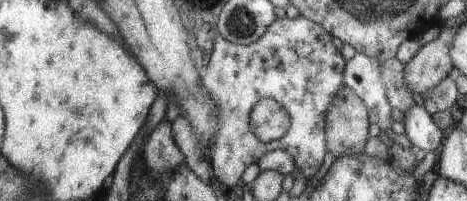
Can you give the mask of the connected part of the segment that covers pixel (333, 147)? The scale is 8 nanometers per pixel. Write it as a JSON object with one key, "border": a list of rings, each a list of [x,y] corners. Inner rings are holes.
{"border":[[[342,86],[328,110],[327,149],[336,159],[362,154],[370,139],[370,124],[369,110],[362,98],[350,86]]]}

